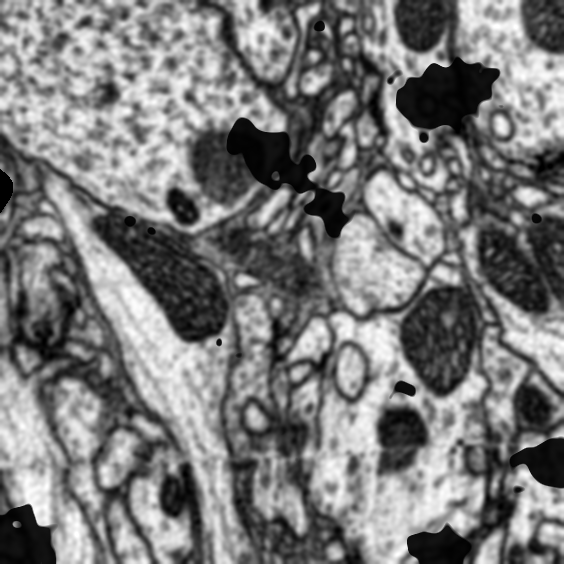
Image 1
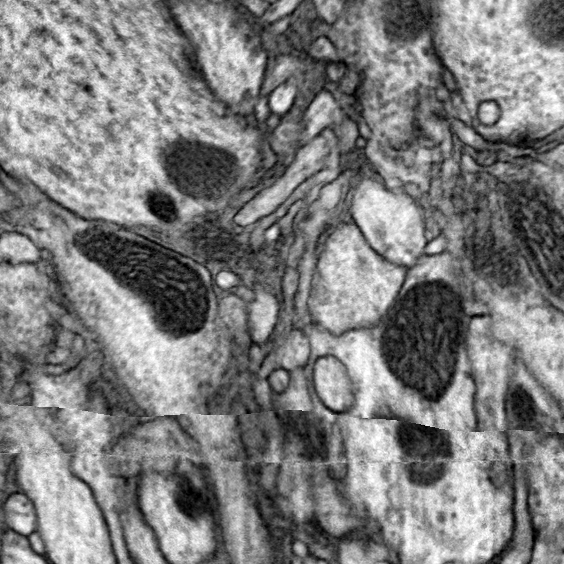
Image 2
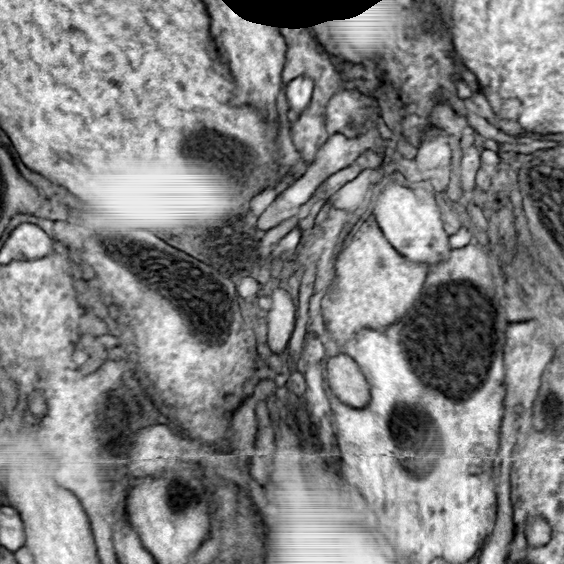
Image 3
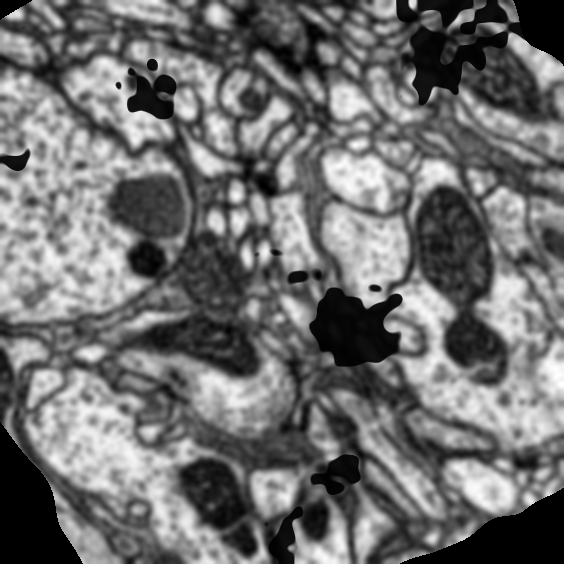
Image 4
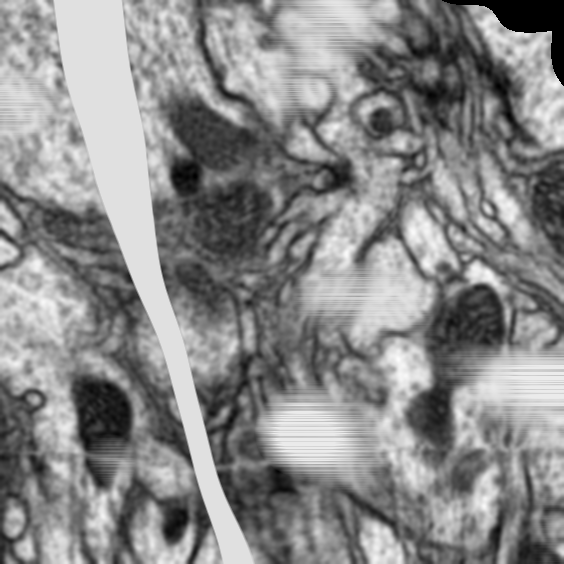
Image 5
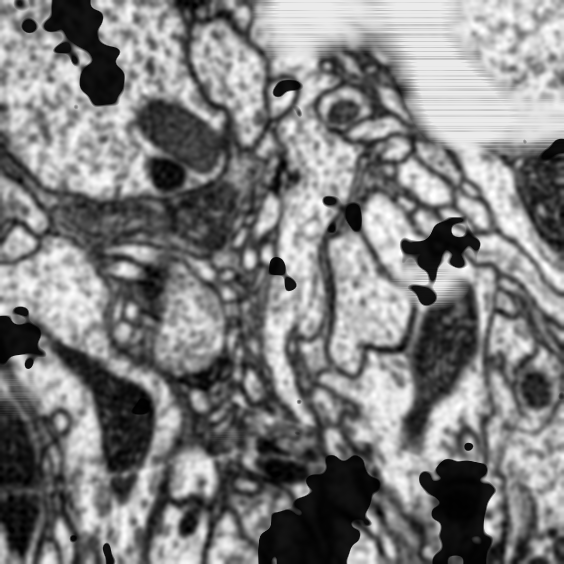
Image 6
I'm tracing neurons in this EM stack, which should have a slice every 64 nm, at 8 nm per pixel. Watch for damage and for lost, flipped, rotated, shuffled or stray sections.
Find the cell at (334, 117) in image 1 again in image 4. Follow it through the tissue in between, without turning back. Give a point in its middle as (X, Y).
(245, 89)

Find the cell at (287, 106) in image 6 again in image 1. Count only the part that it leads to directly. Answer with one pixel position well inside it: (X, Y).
(313, 82)

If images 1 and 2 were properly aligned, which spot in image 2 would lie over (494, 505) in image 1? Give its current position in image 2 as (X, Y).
(519, 527)

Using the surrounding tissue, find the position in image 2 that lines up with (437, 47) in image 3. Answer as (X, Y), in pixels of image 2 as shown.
(416, 43)

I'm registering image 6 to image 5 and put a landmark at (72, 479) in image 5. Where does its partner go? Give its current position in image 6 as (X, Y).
(98, 508)

